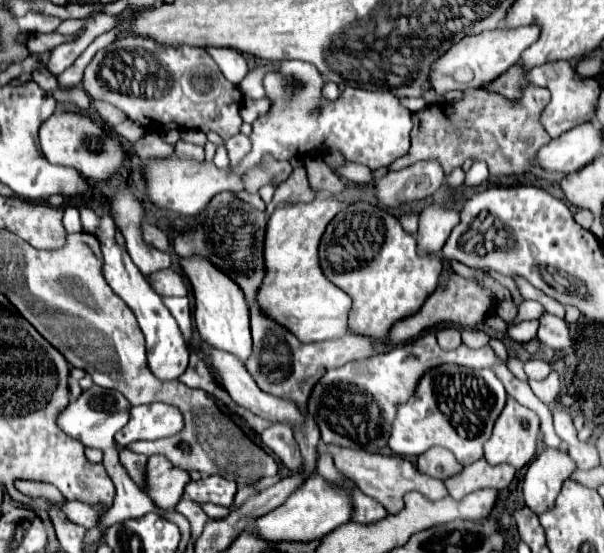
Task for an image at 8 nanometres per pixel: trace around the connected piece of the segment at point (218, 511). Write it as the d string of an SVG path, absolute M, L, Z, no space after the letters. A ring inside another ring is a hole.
M202 503L200 507L202 507L202 511L204 511L210 519L222 519L222 517L226 517L226 515L230 513L230 509L228 509L228 507L214 505L214 503Z

